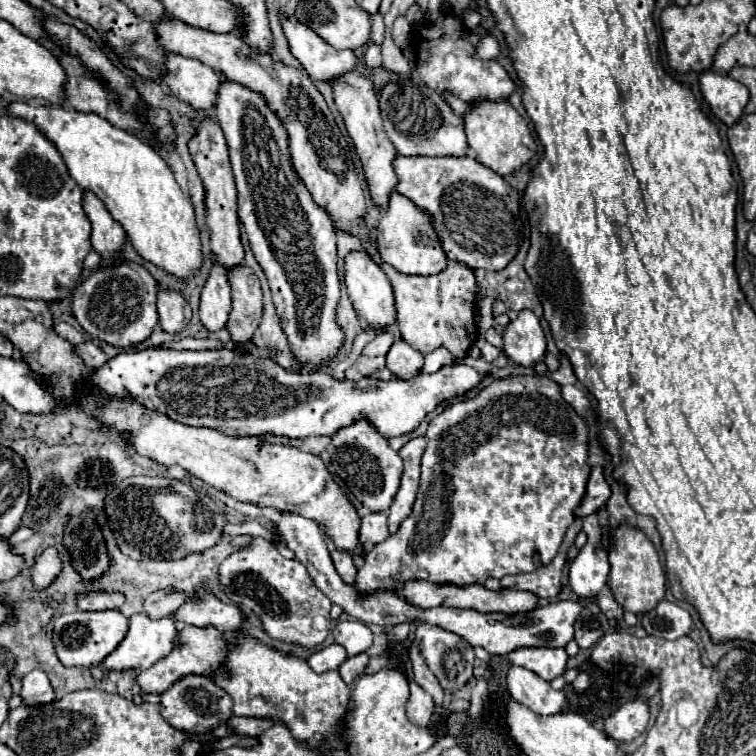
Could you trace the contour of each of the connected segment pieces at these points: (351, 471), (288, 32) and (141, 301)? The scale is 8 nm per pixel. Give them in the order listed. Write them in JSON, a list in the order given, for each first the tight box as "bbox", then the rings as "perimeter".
[{"bbox":[327,417,403,511],"perimeter":[[[361,417],[353,421],[353,425],[347,425],[339,429],[327,447],[327,453],[331,455],[331,465],[335,473],[341,477],[341,481],[347,485],[347,489],[369,509],[369,511],[385,511],[389,509],[401,481],[403,473],[403,461],[397,451],[389,447],[389,441],[371,425],[367,417]]]},{"bbox":[279,13,357,81],"perimeter":[[[279,13],[283,33],[287,37],[293,57],[303,65],[311,79],[331,81],[357,67],[357,57],[351,49],[333,49],[327,41],[317,37],[309,25]]]},{"bbox":[73,261,159,347],"perimeter":[[[119,261],[109,267],[99,267],[77,287],[73,295],[73,315],[93,339],[115,347],[129,347],[145,341],[157,325],[159,317],[155,309],[155,295],[157,283],[147,269],[135,263]]]}]

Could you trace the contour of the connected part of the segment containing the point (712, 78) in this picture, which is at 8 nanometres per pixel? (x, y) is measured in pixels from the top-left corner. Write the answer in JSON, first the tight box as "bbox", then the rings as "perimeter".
{"bbox":[699,71,749,127],"perimeter":[[[715,71],[701,73],[699,83],[701,83],[701,93],[709,103],[711,111],[725,125],[731,127],[743,117],[745,105],[749,103],[749,89],[743,83]]]}

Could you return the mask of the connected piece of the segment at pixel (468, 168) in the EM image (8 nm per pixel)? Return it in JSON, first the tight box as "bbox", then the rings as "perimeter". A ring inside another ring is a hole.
{"bbox":[393,157,519,271],"perimeter":[[[401,157],[393,159],[393,169],[397,173],[397,191],[409,197],[415,205],[433,215],[435,231],[443,243],[447,259],[465,263],[471,269],[499,271],[503,269],[519,249],[519,235],[515,233],[515,213],[519,209],[519,195],[511,185],[503,181],[501,175],[487,169],[473,157]]]}

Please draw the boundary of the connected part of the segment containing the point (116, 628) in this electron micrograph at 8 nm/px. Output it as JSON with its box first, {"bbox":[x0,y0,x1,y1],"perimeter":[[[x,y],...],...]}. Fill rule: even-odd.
{"bbox":[53,611,129,667],"perimeter":[[[75,611],[69,615],[61,615],[55,621],[53,629],[53,643],[55,643],[55,653],[59,661],[65,667],[91,667],[99,665],[117,645],[125,639],[125,633],[129,631],[129,619],[117,611]]]}

